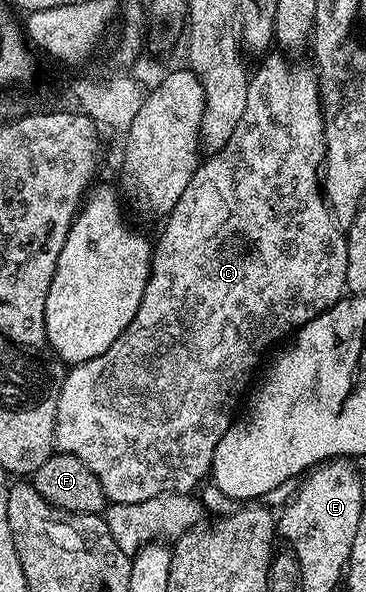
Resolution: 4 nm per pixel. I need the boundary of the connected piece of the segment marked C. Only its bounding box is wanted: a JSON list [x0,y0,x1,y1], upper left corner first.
[54,57,348,505]

